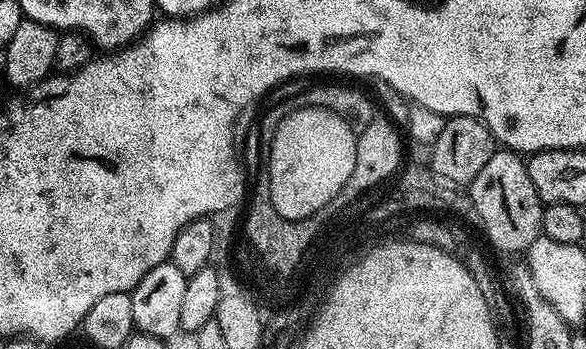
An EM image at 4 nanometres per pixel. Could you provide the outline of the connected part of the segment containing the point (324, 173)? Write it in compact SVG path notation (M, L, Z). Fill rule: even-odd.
M305 106L299 110L291 109L290 113L284 115L278 125L273 127L271 134L274 135L270 138L268 160L273 174L273 200L277 203L278 210L291 217L310 213L310 210L317 212L318 206L345 181L353 165L354 147L349 130L338 118L334 118L334 115L323 113L315 106Z

